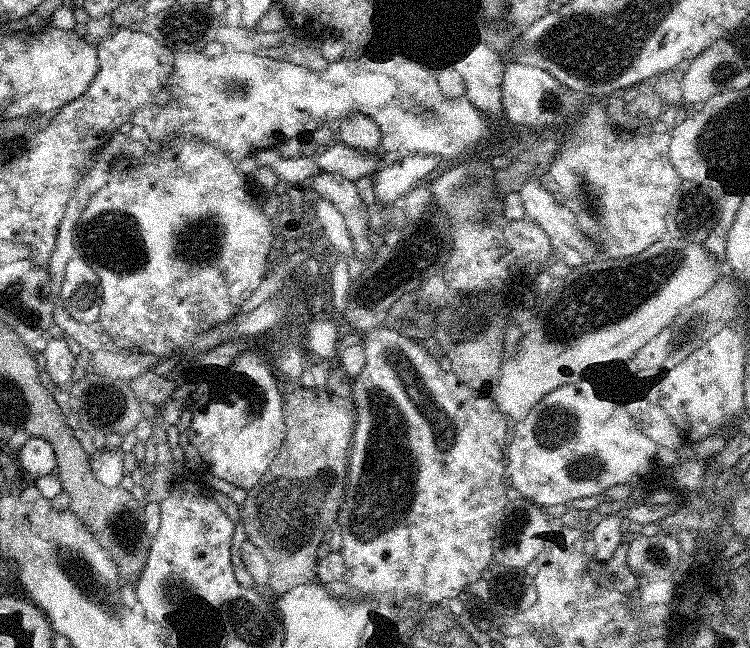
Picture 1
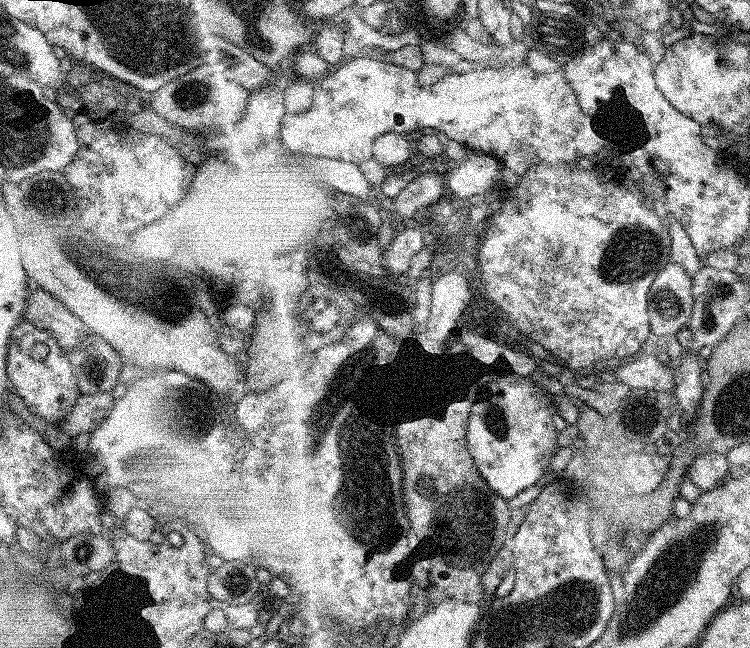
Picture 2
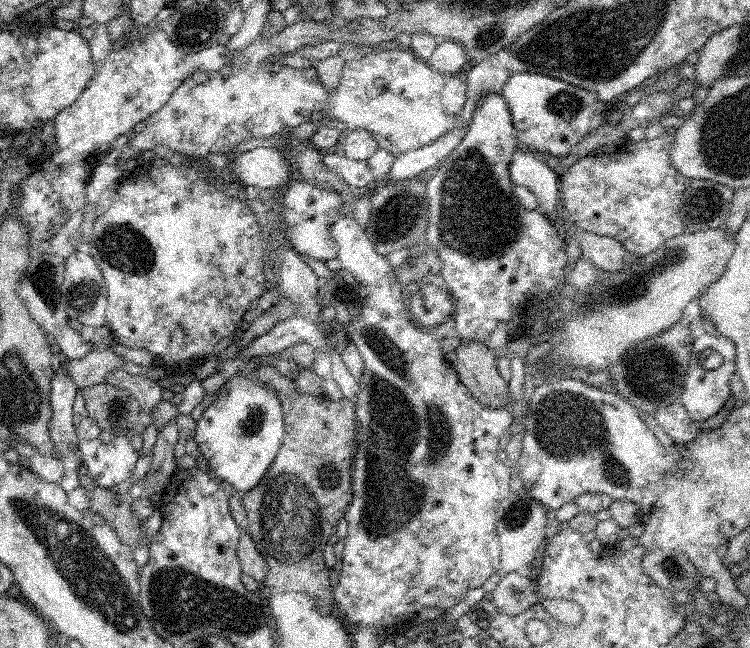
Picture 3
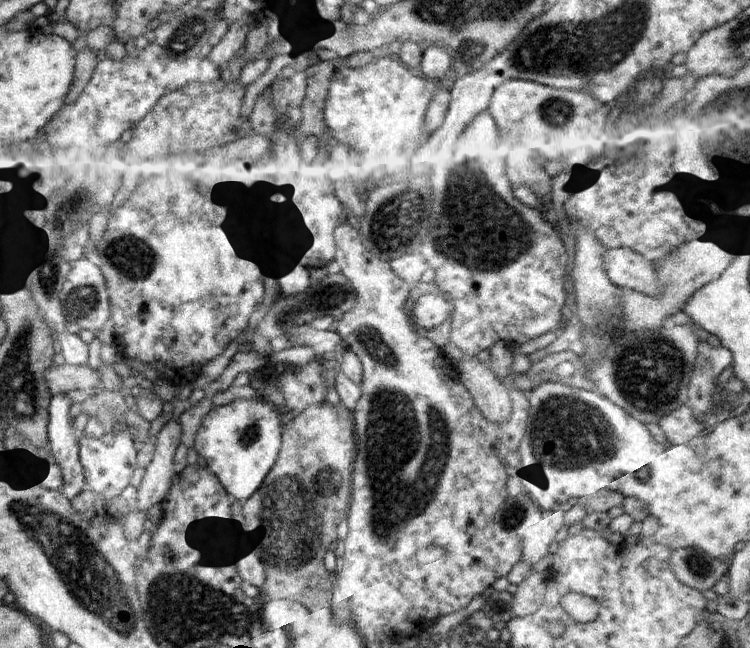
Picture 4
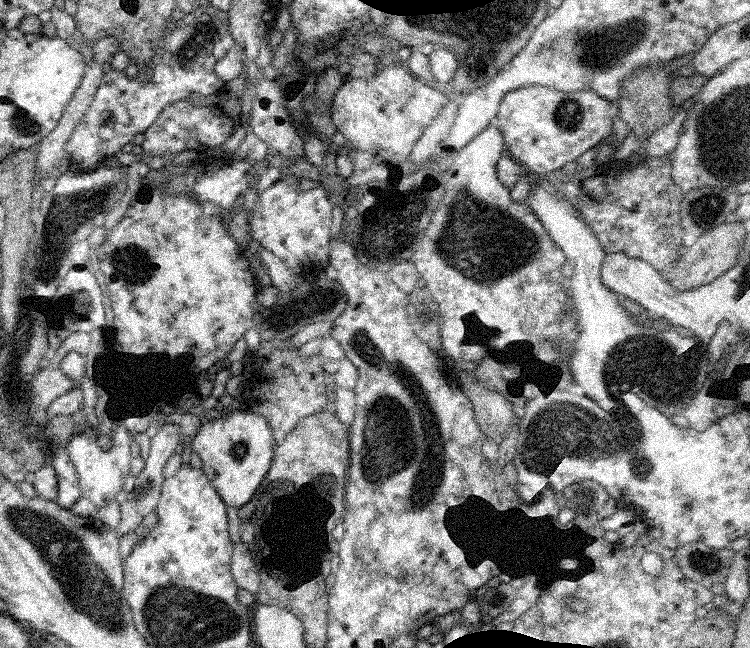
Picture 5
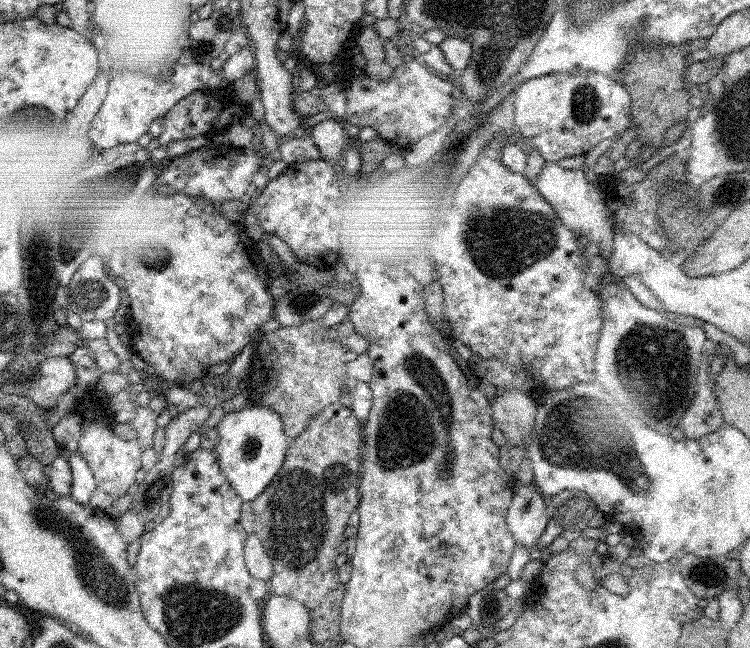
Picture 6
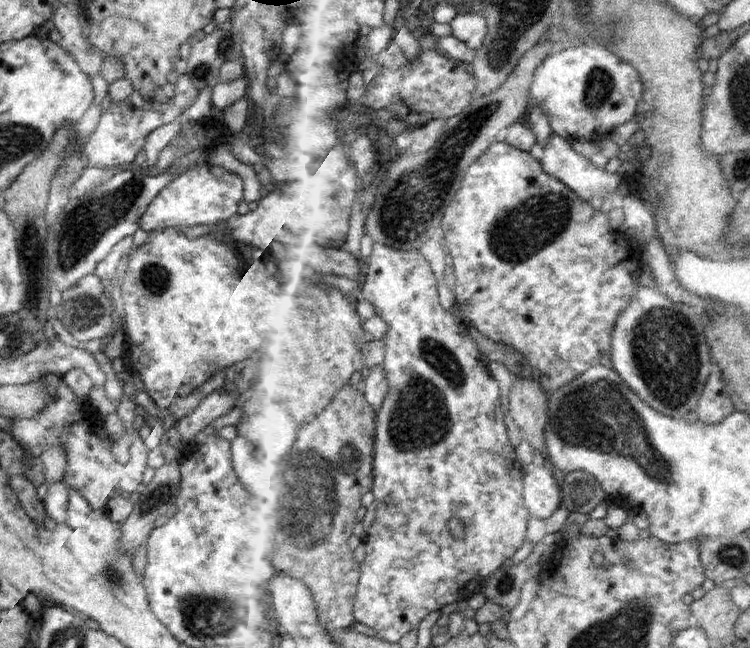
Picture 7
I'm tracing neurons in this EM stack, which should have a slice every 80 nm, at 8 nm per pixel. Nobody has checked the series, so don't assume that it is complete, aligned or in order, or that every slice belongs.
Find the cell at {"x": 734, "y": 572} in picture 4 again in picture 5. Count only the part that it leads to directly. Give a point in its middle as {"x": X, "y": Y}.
{"x": 737, "y": 587}

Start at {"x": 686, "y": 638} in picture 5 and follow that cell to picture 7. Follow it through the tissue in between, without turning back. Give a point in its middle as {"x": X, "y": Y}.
{"x": 716, "y": 613}

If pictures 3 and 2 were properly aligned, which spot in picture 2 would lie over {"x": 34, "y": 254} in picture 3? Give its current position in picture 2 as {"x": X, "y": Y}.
{"x": 717, "y": 263}

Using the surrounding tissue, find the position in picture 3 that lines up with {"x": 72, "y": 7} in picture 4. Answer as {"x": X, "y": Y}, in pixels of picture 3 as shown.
{"x": 88, "y": 2}

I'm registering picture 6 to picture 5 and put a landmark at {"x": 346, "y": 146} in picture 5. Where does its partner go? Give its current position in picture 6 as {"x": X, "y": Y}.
{"x": 357, "y": 136}

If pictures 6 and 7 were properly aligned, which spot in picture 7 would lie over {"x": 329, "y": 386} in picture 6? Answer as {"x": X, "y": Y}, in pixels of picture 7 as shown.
{"x": 338, "y": 366}

